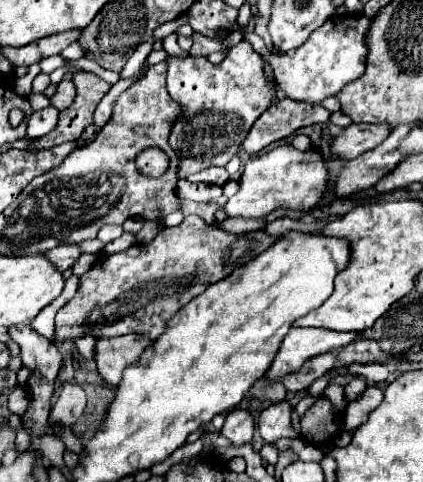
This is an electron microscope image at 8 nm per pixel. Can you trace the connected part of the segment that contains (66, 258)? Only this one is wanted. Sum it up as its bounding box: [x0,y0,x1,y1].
[45,245,81,271]

